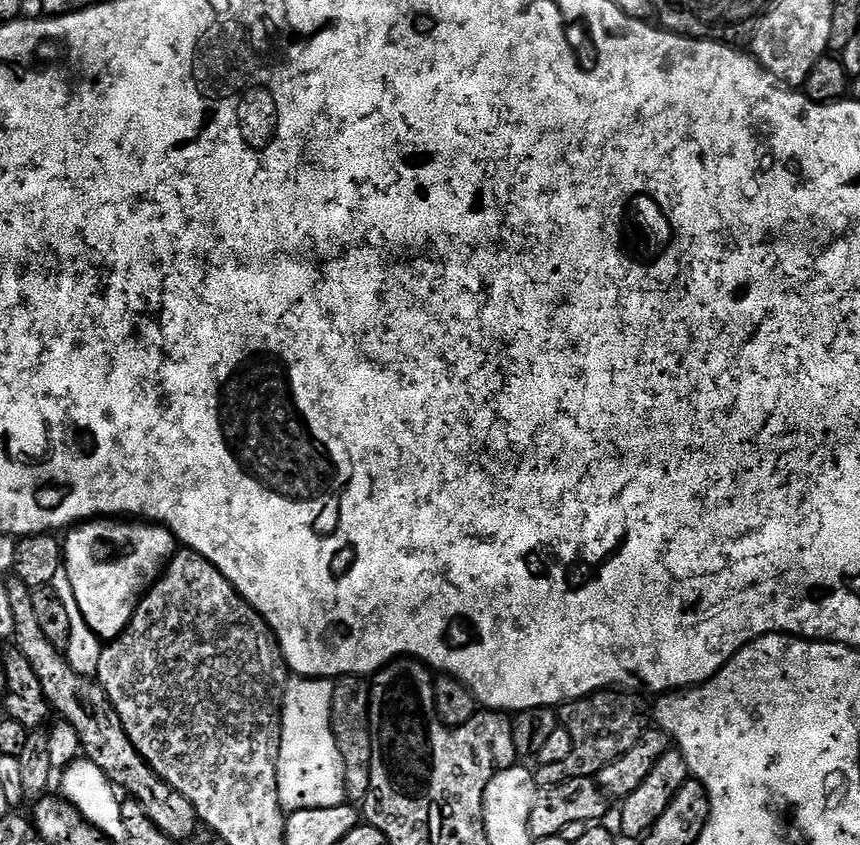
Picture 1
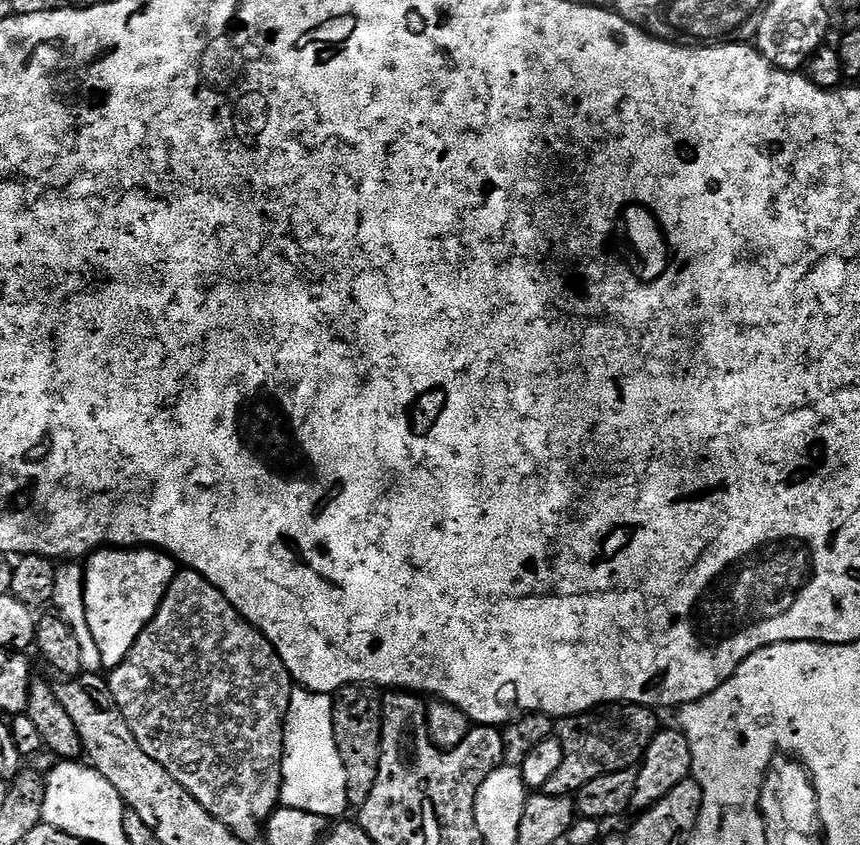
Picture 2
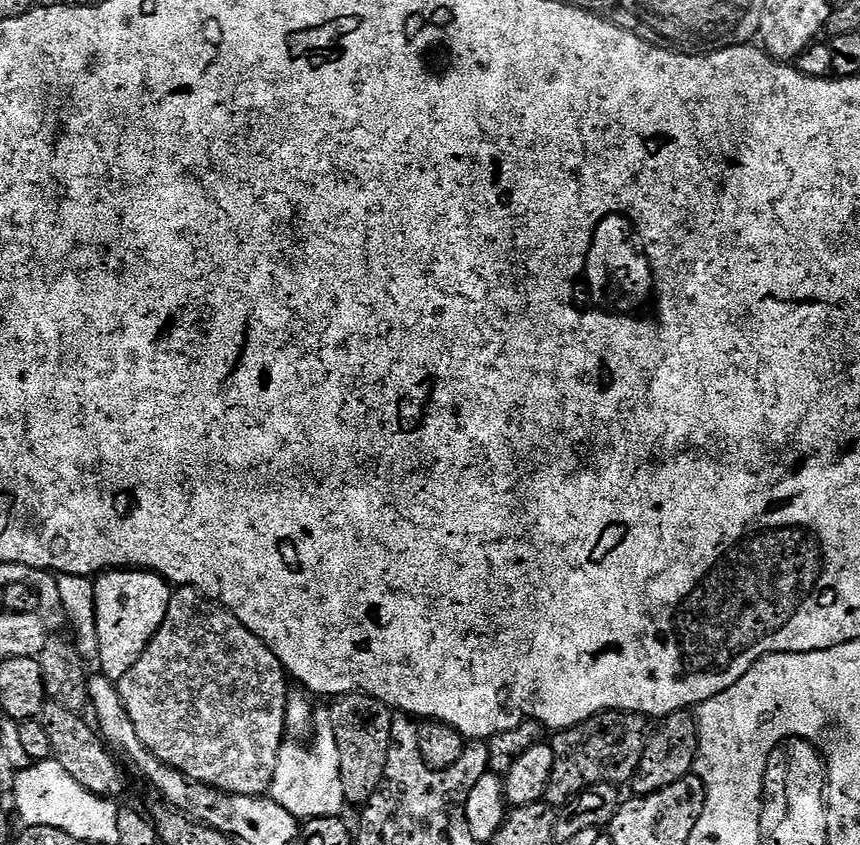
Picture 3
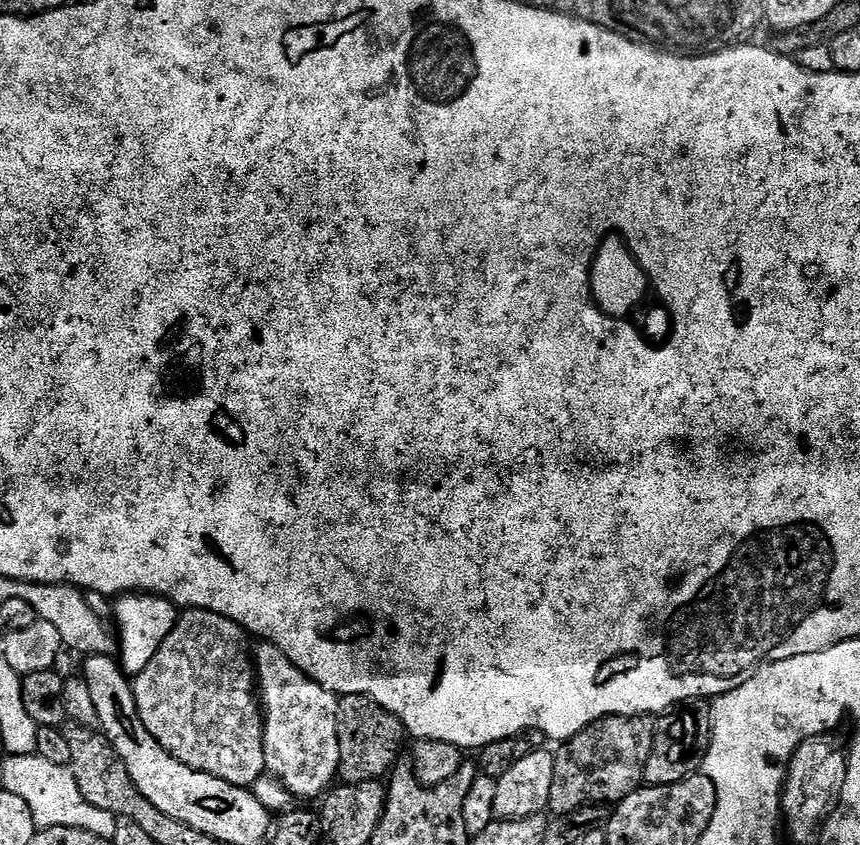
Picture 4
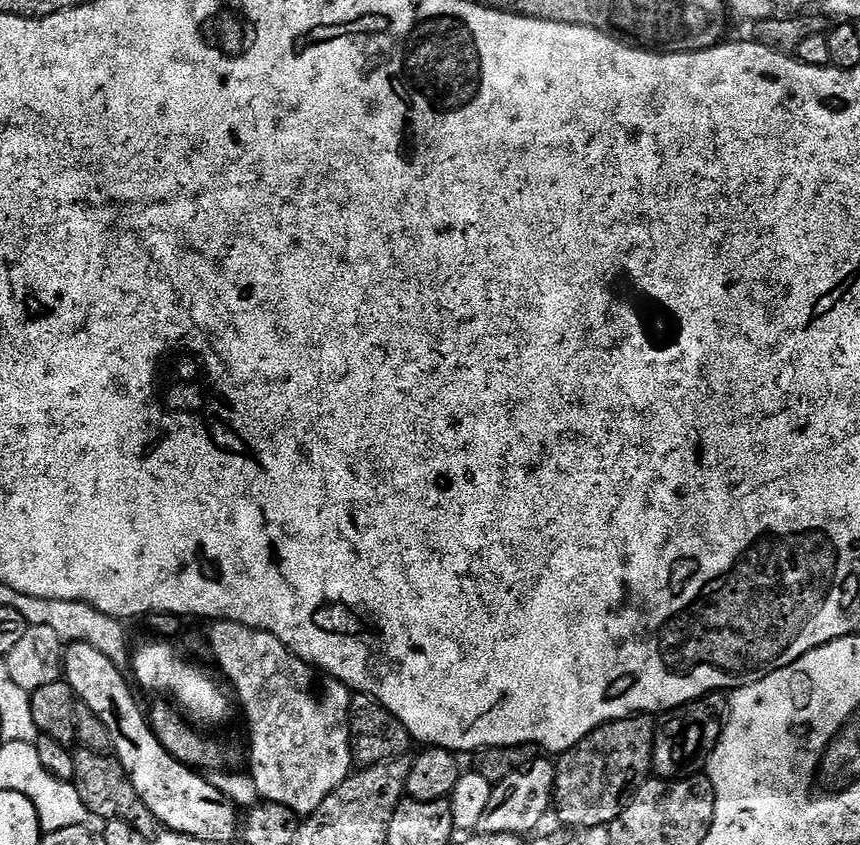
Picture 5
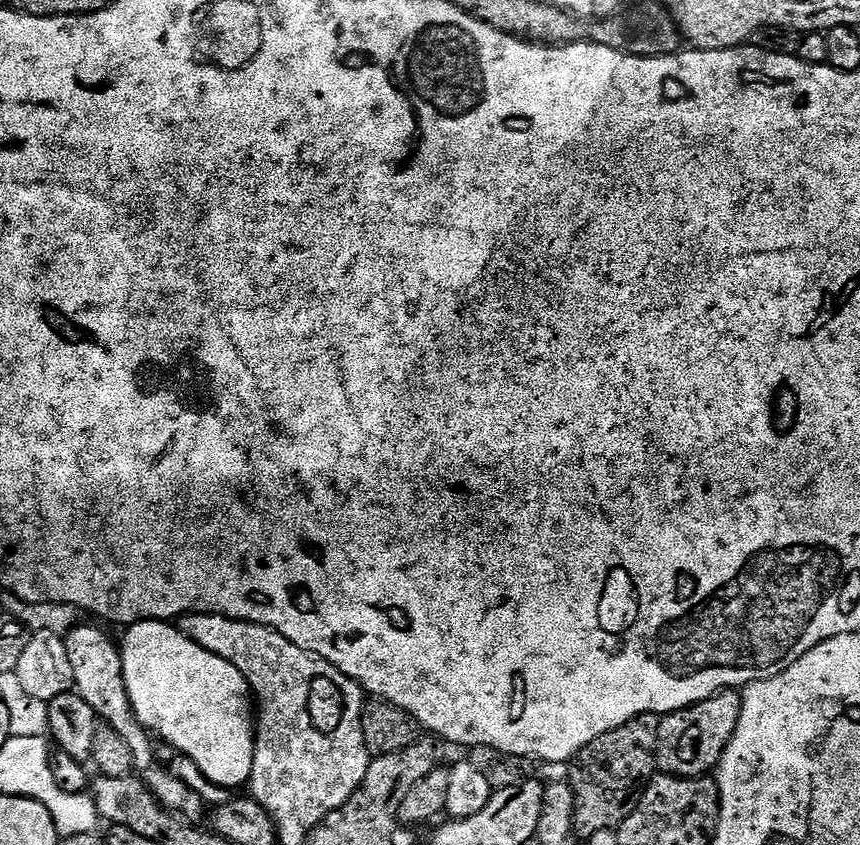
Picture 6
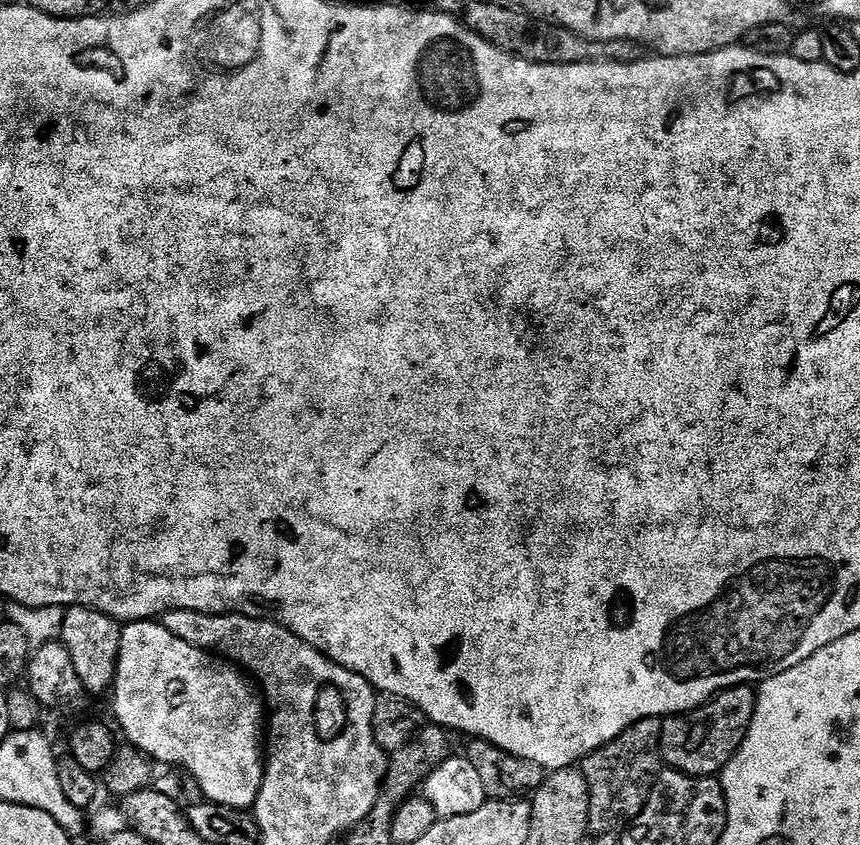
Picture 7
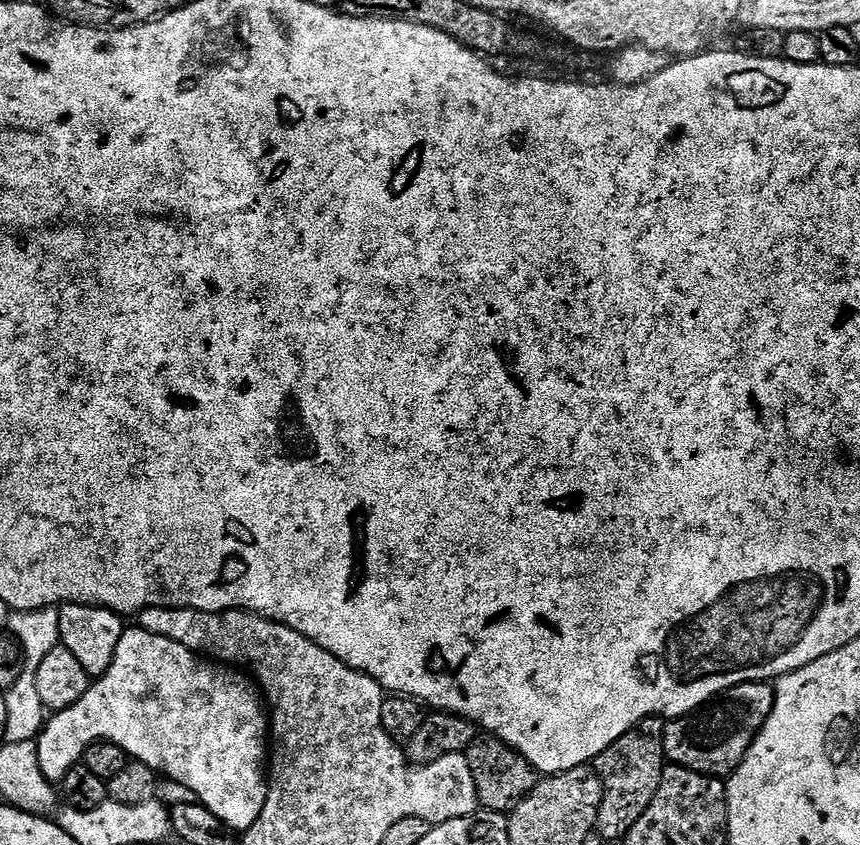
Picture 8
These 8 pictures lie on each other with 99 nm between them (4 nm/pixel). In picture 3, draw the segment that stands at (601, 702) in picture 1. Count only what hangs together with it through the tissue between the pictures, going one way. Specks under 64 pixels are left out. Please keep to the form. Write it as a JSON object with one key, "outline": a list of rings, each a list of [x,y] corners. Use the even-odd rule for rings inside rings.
{"outline":[[[599,712],[583,724],[559,729],[553,735],[556,737],[550,740],[554,750],[554,770],[544,800],[559,806],[595,784],[627,785],[638,770],[638,762],[642,762],[649,735],[649,717],[638,712]]]}

